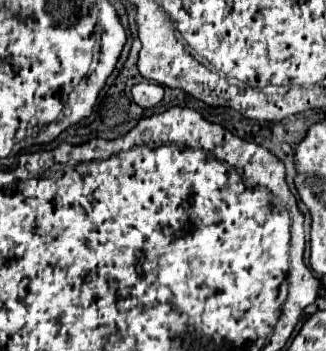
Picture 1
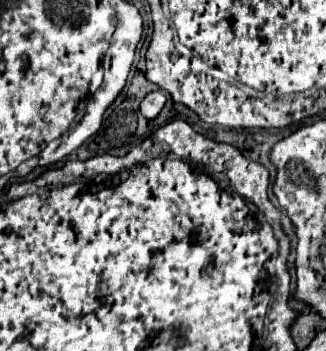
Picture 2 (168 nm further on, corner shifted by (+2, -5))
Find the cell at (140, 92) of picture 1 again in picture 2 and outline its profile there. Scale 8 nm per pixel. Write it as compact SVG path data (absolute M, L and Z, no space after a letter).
M158 91L158 93L150 93L150 95L146 95L146 97L142 99L140 111L142 111L142 115L144 115L146 119L154 119L154 117L162 111L164 103L166 103L164 93L160 93L160 91Z

